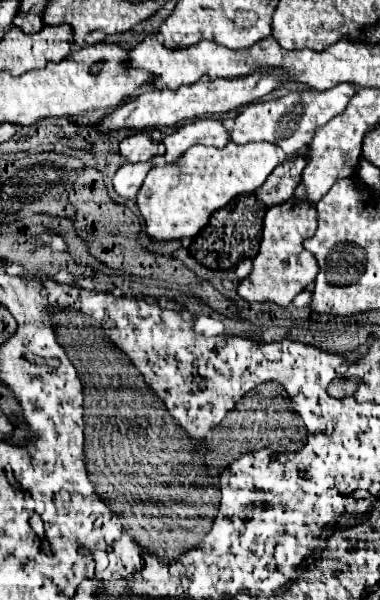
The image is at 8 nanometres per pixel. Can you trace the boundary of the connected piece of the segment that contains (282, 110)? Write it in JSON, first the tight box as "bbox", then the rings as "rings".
{"bbox":[229,84,355,158],"rings":[[[337,84],[337,86],[333,86],[325,92],[303,90],[303,92],[291,92],[283,98],[267,100],[263,104],[261,102],[249,104],[249,106],[243,108],[241,114],[237,114],[235,124],[229,130],[229,138],[235,144],[265,140],[265,142],[277,144],[287,154],[287,158],[293,158],[311,144],[313,132],[315,132],[317,126],[327,124],[333,116],[337,116],[341,110],[345,110],[353,92],[355,90],[353,90],[351,84]]]}

